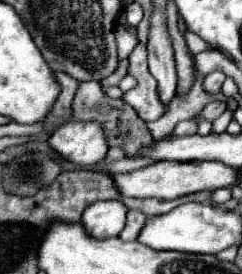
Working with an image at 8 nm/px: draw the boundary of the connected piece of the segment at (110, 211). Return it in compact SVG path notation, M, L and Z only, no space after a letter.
M96 201L82 213L82 225L88 235L110 239L126 225L126 207L122 201Z

